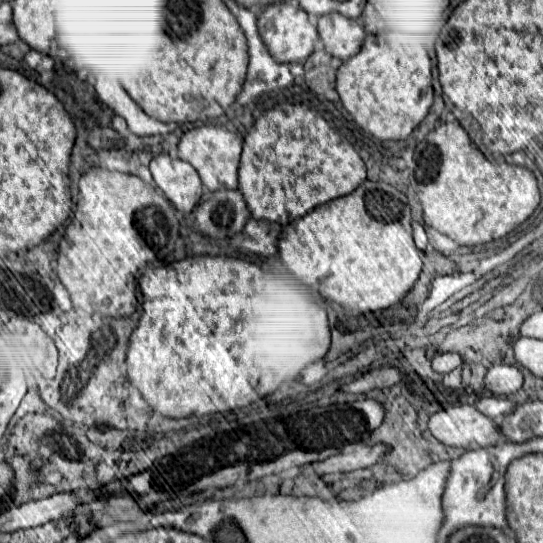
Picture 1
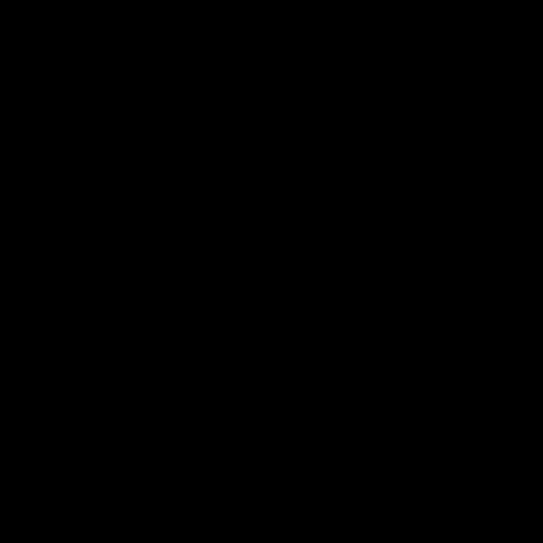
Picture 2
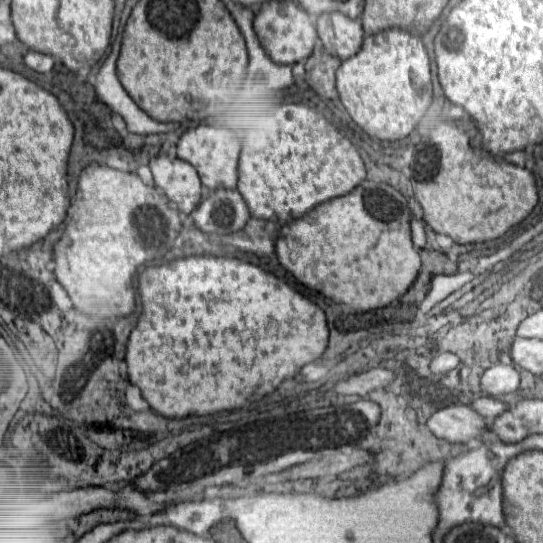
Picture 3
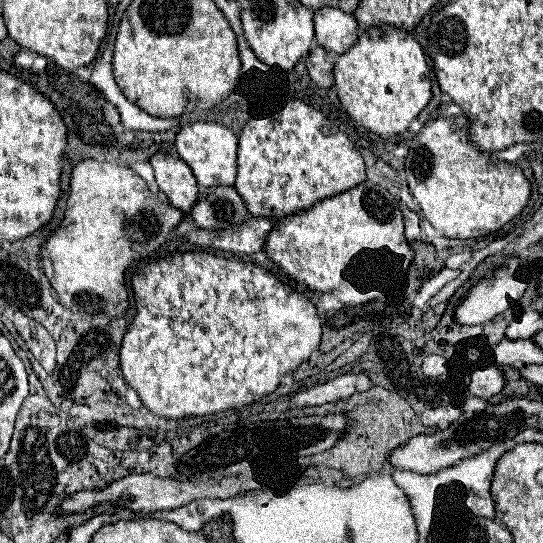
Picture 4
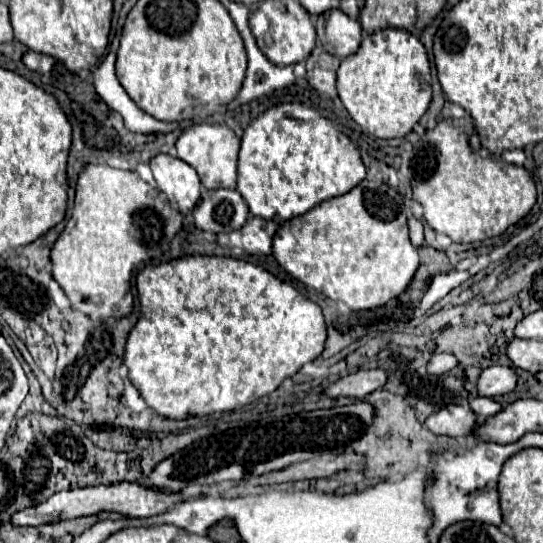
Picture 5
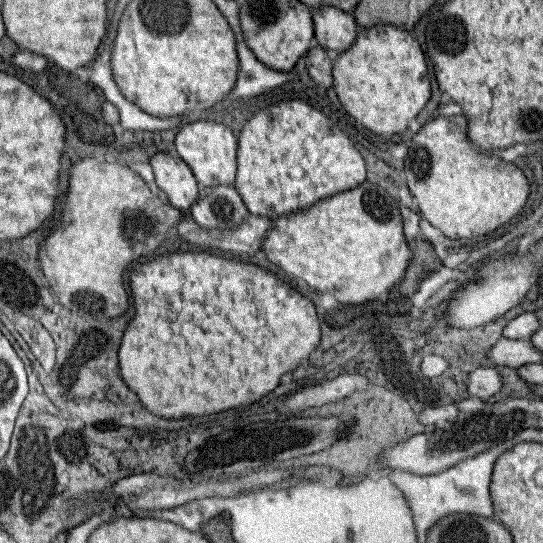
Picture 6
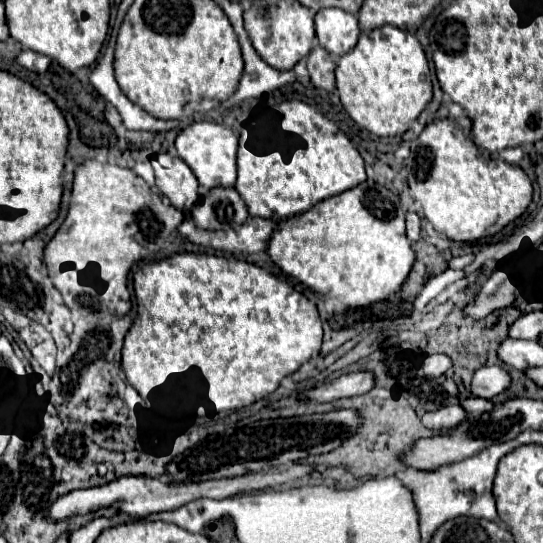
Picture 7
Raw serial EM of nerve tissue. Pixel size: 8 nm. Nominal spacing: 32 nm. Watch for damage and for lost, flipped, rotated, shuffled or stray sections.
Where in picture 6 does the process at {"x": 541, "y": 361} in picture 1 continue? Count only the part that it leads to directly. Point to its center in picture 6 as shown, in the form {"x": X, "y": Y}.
{"x": 513, "y": 354}

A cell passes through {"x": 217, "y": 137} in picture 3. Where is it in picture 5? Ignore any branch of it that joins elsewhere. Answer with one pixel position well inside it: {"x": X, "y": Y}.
{"x": 212, "y": 150}

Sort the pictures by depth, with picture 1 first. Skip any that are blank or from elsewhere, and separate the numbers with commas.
1, 3, 5, 7, 4, 6

